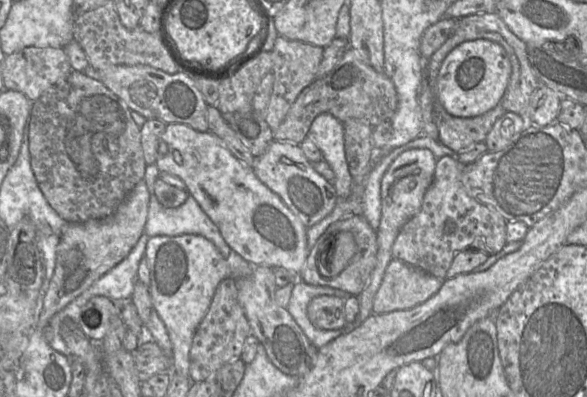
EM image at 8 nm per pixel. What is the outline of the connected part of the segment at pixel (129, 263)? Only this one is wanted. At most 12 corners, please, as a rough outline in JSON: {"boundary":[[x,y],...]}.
{"boundary":[[143,233],[126,258],[51,318],[50,346],[73,356],[60,335],[61,322],[79,324],[94,296],[131,300],[150,237]]}

